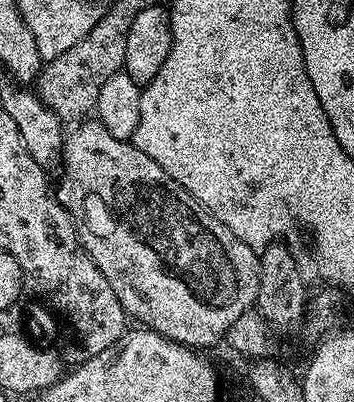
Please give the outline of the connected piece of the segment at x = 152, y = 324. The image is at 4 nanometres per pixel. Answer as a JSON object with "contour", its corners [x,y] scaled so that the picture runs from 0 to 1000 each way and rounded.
{"contour":[[[243,299],[223,313],[232,313],[223,323],[203,328],[198,323],[184,346],[186,435],[175,443],[169,500],[209,545],[209,562],[220,570],[220,592],[249,627],[249,637],[271,657],[271,667],[282,667],[282,677],[294,677],[305,706],[316,706],[316,726],[328,726],[359,784],[376,799],[379,791],[390,799],[381,803],[398,806],[410,818],[438,821],[441,828],[460,831],[463,838],[483,841],[486,848],[506,851],[514,861],[562,866],[559,861],[605,861],[613,851],[624,853],[636,843],[638,828],[655,816],[655,806],[667,806],[667,796],[678,796],[678,786],[689,786],[698,771],[729,749],[734,667],[740,664],[732,634],[633,557],[621,557],[621,547],[610,547],[610,537],[588,530],[508,455],[483,448],[475,428],[463,428],[463,418],[452,418],[452,408],[441,408],[441,398],[429,398],[429,388],[407,388],[407,378],[395,378],[395,368],[384,368],[376,351],[316,338],[316,328],[305,328],[305,318],[294,318],[294,308],[274,299]]]}

